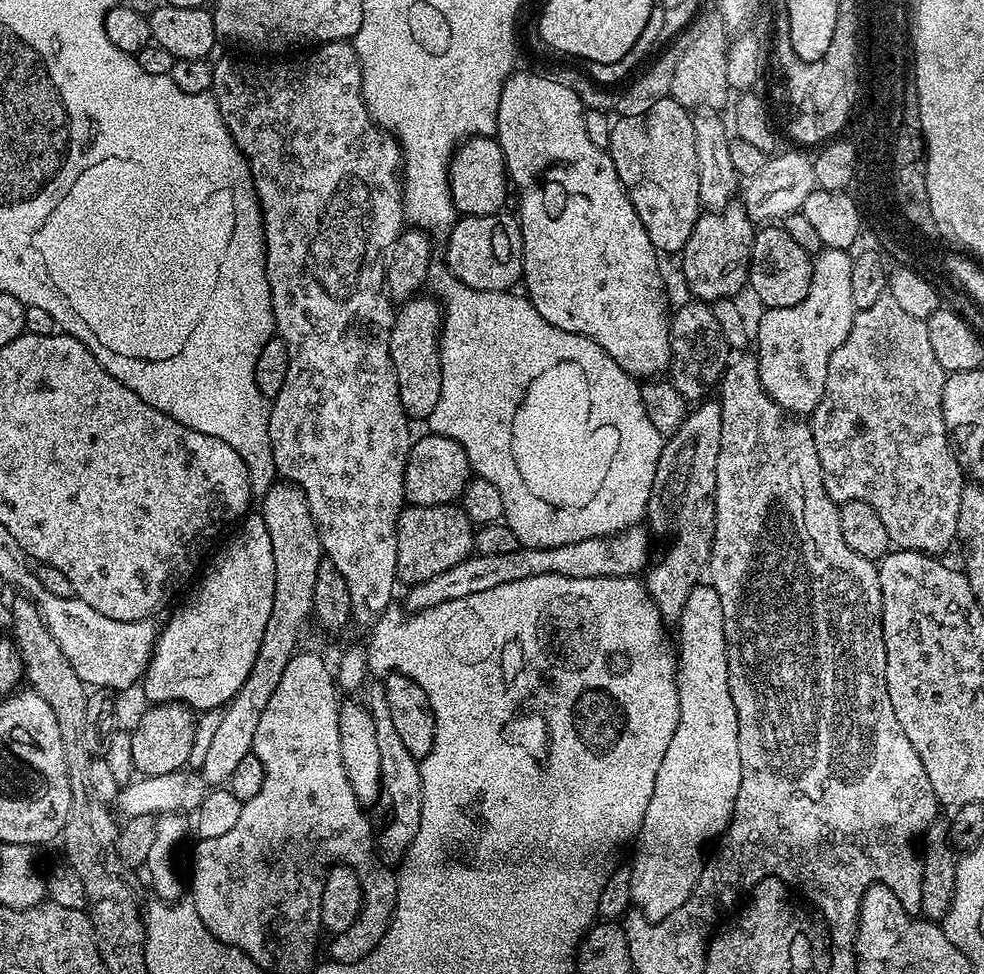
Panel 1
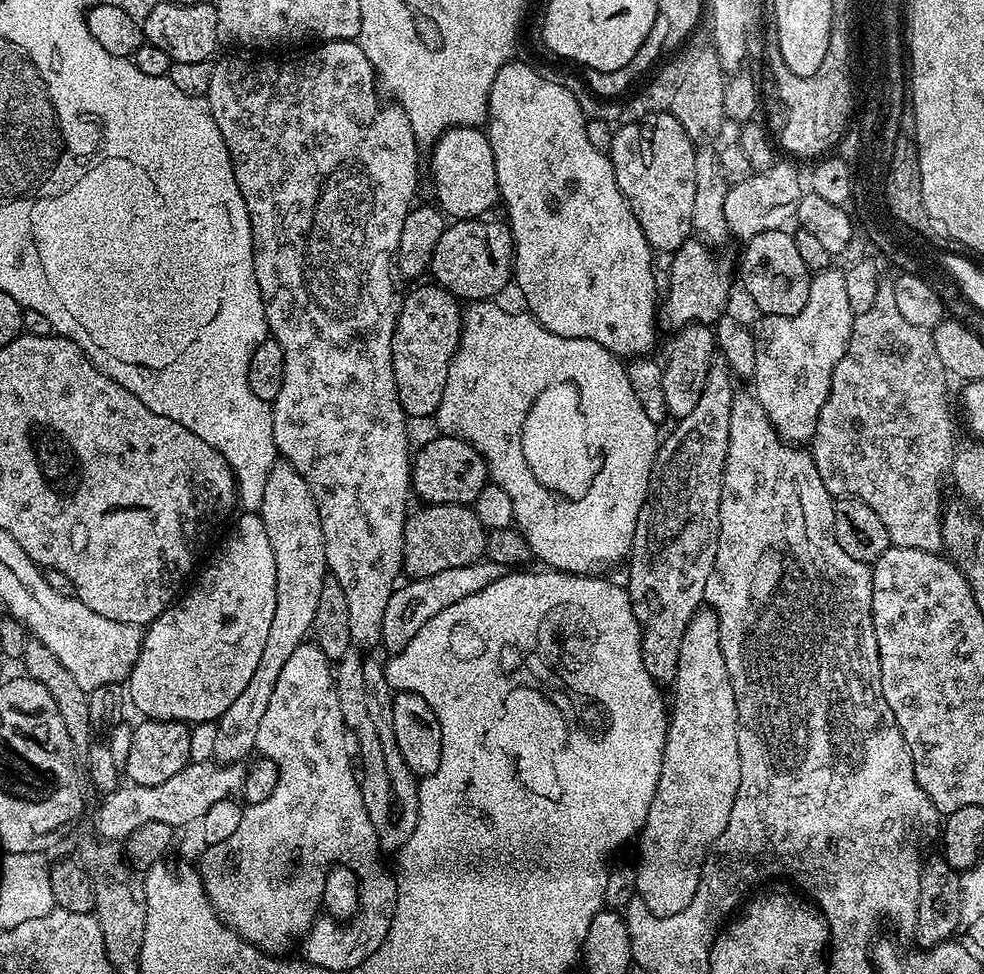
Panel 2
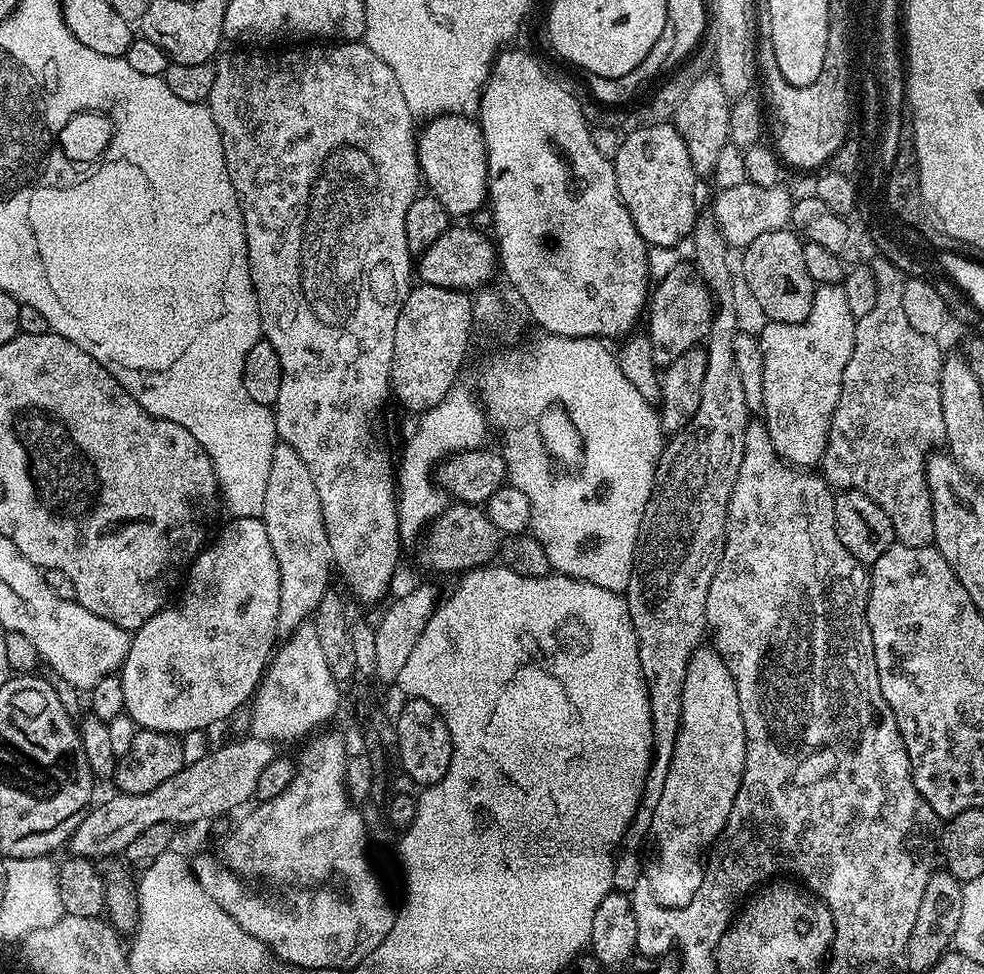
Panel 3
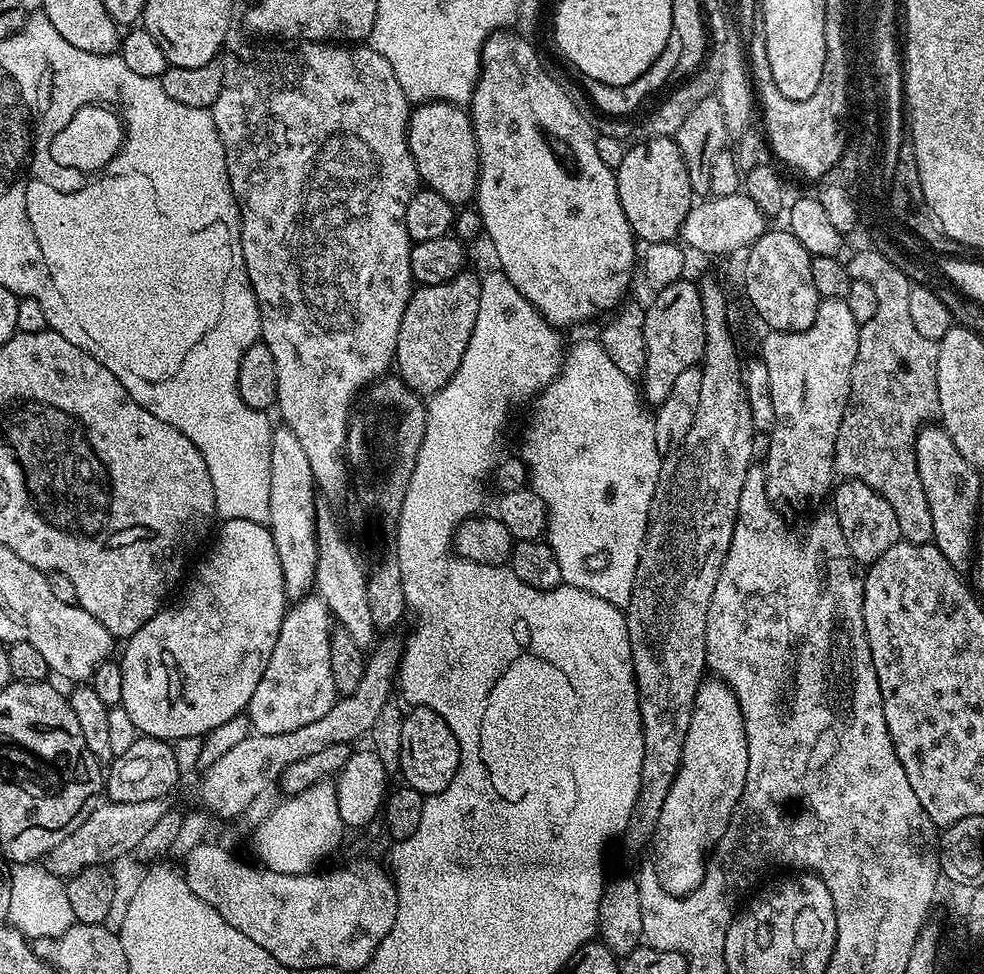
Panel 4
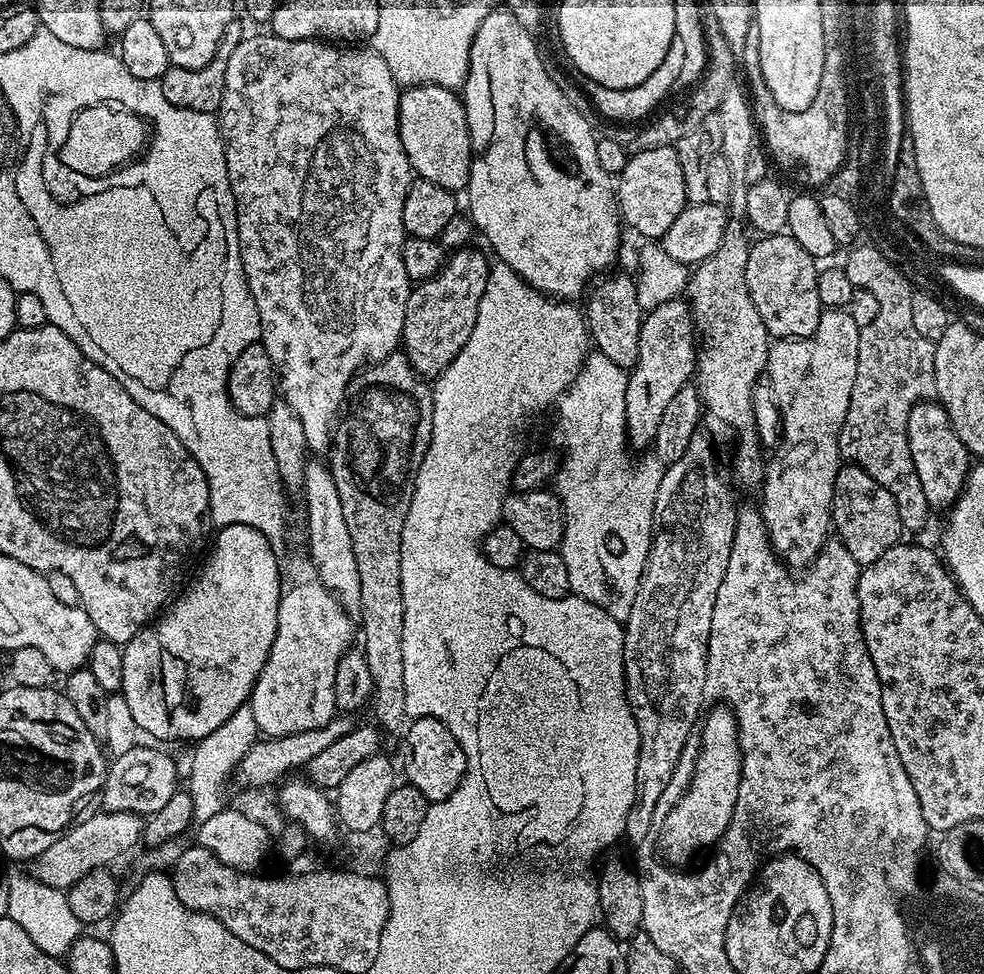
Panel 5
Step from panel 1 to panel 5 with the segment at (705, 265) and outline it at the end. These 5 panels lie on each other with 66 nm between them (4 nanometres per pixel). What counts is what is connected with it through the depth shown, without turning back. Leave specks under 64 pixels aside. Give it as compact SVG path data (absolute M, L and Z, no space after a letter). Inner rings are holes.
M687 299L662 302L645 311L638 338L638 362L628 372L626 386L626 426L635 447L636 444L640 448L648 448L651 444L653 447L662 413L678 390L689 387L697 359L698 333Z

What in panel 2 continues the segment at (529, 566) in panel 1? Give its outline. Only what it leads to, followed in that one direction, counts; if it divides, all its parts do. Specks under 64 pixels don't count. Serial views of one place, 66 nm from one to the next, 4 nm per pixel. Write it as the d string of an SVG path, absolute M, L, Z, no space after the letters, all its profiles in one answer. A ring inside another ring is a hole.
M487 558L474 562L470 566L454 566L454 570L441 570L439 574L430 574L430 578L409 579L408 584L401 583L393 592L390 602L386 602L386 614L382 614L382 632L380 639L389 653L395 654L402 649L434 618L434 614L442 614L446 606L454 606L454 602L462 602L470 594L478 594L478 590L486 590L490 582L498 582L498 578L506 575L505 565Z

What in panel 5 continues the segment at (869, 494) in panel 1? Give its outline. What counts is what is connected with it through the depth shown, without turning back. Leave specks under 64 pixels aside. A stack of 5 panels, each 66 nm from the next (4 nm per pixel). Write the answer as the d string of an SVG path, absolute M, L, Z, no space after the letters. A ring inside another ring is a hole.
M871 242L857 243L849 252L852 253L842 261L846 278L850 278L855 288L870 290L870 294L878 298L878 318L874 318L870 326L860 329L858 374L840 431L840 455L890 490L905 529L909 533L920 532L928 524L930 509L926 494L922 494L922 482L918 482L914 470L914 458L910 458L908 419L915 404L935 397L936 346L933 341L922 338L914 326L910 307L914 285L903 272Z

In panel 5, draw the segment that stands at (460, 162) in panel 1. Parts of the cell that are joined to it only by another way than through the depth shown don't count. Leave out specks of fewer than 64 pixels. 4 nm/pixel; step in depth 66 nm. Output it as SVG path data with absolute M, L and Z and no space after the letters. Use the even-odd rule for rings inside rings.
M433 84L405 87L400 94L400 141L402 150L406 150L406 158L410 162L413 173L419 179L434 182L434 186L442 186L453 194L463 193L467 189L472 165L470 126L466 122L464 101L453 89Z

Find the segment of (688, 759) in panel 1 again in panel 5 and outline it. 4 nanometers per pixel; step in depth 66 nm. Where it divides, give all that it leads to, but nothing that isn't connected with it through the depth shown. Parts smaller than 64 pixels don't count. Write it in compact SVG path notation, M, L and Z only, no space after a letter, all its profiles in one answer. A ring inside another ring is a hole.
M727 706L712 707L716 708L707 709L702 720L702 727L698 732L700 744L698 743L696 769L690 786L670 810L670 814L666 814L663 824L658 828L660 848L665 856L663 859L672 866L678 864L677 860L686 859L688 853L694 848L715 845L730 826L730 818L738 802L742 758L740 757L740 731L736 725L736 715Z

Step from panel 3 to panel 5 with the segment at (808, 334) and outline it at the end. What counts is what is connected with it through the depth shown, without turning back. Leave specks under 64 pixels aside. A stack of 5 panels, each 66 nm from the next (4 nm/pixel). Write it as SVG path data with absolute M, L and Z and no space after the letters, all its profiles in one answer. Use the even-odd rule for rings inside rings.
M830 308L820 313L820 321L814 330L806 338L797 340L777 339L768 350L768 367L766 369L766 379L773 386L774 398L777 399L777 405L780 408L780 439L778 447L775 449L776 457L769 459L766 464L766 471L762 481L764 488L764 497L758 503L760 517L764 520L764 525L768 531L768 541L772 543L772 548L777 556L784 561L785 565L792 570L804 570L811 564L812 559L820 553L824 543L829 539L830 529L832 528L832 499L834 498L834 482L838 470L842 466L842 457L840 455L840 431L846 418L846 410L850 406L850 394L854 394L854 378L858 374L858 338L860 337L860 327L854 318L850 318L847 310L842 308Z

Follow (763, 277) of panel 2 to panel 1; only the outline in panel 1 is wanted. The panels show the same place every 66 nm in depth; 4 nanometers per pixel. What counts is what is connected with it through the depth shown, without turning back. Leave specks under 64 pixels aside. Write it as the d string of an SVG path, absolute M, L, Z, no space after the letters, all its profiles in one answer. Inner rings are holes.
M783 226L763 228L757 231L754 238L747 287L758 294L764 308L798 306L798 302L802 302L810 290L813 257L802 250L802 246L798 246L790 234L786 234Z

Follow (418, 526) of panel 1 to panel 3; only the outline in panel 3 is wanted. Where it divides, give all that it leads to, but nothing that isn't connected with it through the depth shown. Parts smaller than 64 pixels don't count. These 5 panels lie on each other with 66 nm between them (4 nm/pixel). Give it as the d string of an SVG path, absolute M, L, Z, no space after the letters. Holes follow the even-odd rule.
M459 502L445 508L442 515L427 525L424 534L424 549L420 556L432 572L463 574L474 568L491 565L497 559L502 543L501 532L494 526L494 522L490 522L483 507Z

